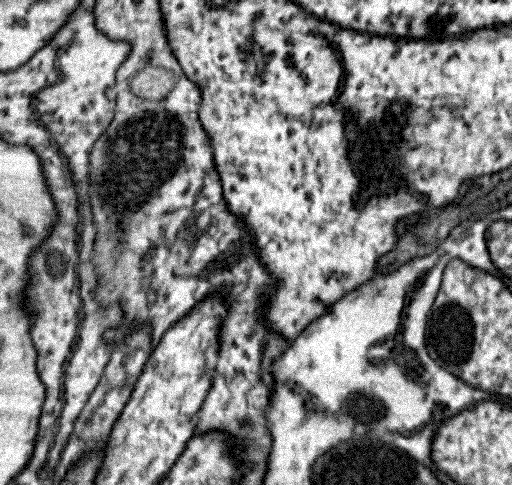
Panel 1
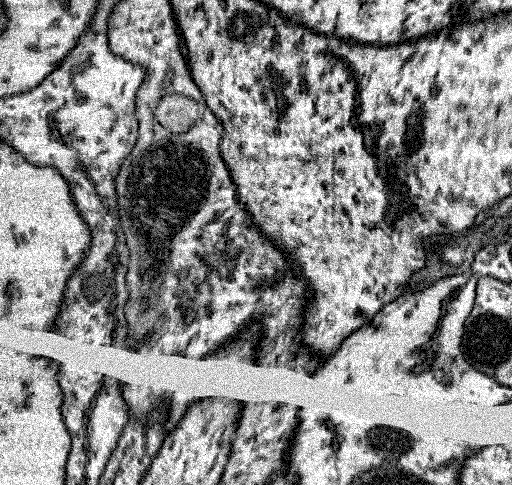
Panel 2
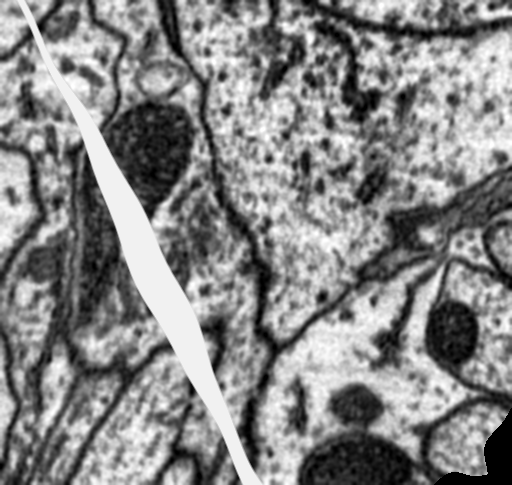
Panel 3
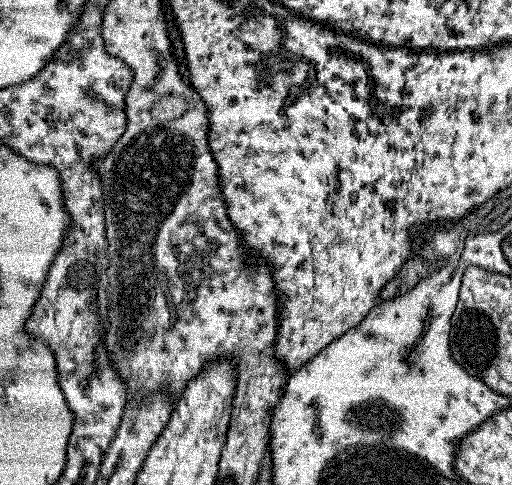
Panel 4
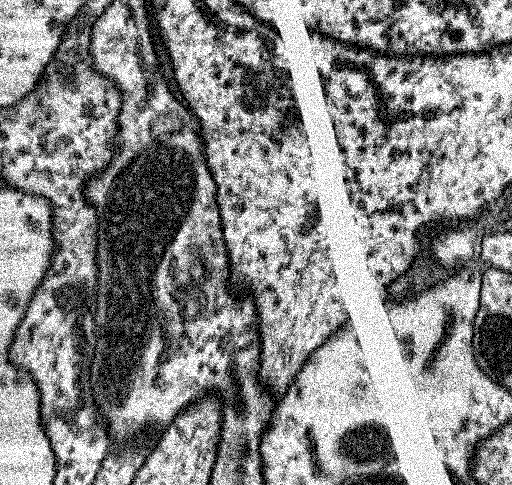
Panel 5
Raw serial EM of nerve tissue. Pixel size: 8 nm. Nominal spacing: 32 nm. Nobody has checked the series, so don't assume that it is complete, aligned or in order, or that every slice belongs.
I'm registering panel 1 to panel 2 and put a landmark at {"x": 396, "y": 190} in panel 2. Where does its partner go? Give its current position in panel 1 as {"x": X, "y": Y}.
{"x": 368, "y": 169}

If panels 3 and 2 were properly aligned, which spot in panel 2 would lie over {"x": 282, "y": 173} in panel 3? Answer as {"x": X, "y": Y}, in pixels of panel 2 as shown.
{"x": 305, "y": 199}

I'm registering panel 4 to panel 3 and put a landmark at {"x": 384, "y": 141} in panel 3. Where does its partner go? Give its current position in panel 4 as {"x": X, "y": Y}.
{"x": 408, "y": 155}

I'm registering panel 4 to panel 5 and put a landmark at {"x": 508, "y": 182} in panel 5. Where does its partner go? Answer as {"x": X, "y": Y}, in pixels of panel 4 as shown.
{"x": 496, "y": 185}

